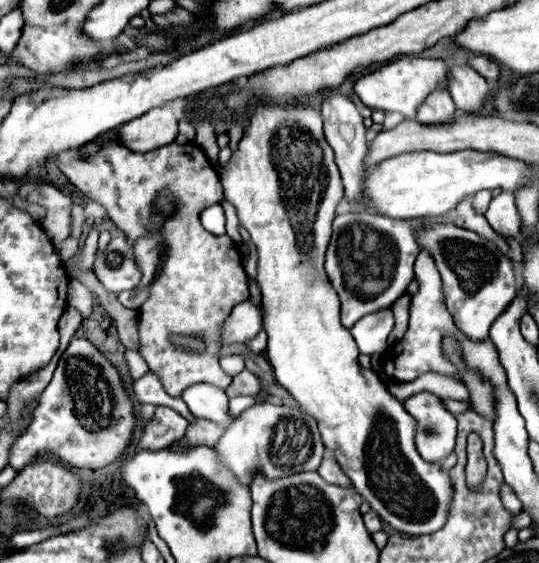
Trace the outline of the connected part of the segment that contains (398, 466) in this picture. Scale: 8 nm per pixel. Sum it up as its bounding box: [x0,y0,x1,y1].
[220,104,452,535]

